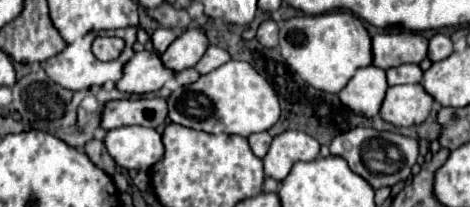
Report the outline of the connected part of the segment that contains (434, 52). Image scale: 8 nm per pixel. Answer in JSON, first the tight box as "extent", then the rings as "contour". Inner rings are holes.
{"extent":[428,34,454,62],"contour":[[[436,34],[436,36],[430,40],[428,58],[430,58],[432,62],[444,60],[444,58],[448,58],[452,52],[454,52],[454,48],[452,48],[450,36],[446,36],[446,34]]]}

